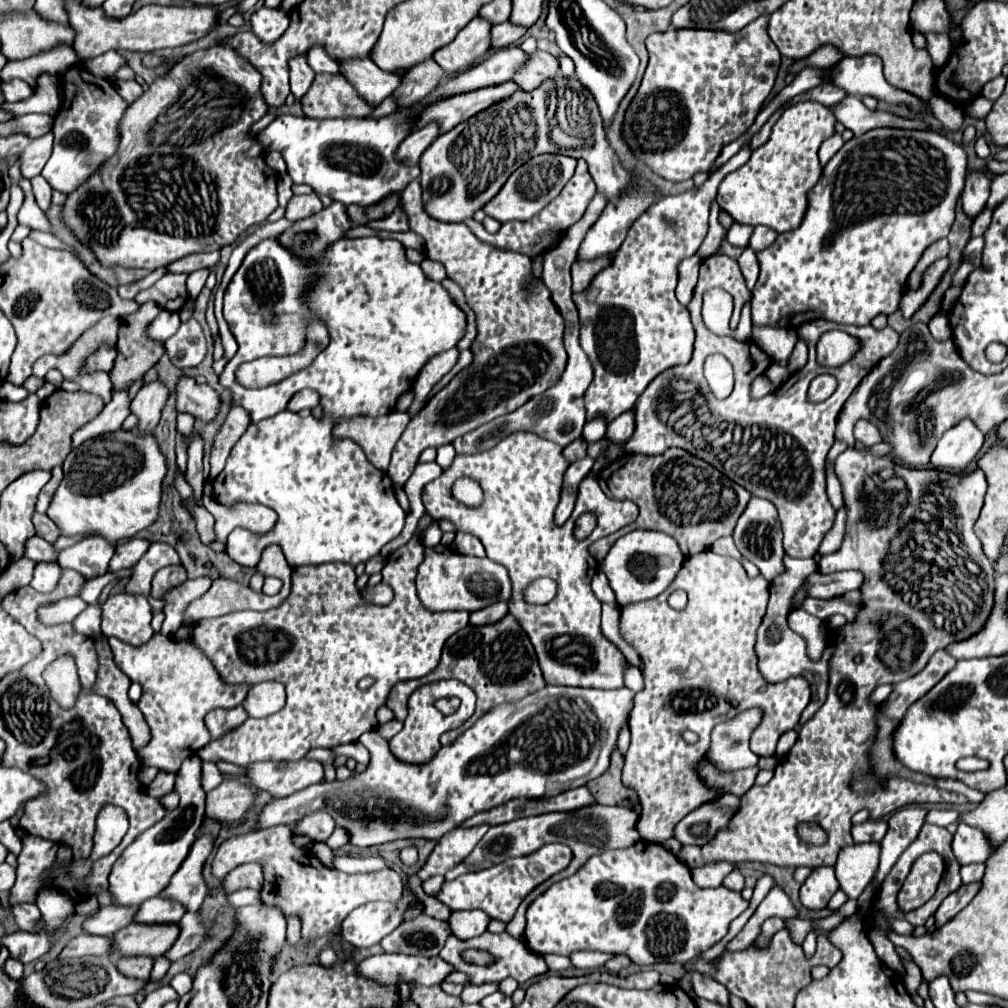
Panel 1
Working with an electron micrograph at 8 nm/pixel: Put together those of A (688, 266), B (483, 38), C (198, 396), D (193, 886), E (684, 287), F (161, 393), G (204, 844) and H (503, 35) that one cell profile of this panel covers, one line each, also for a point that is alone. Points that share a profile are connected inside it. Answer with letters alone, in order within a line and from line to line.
A E
B
C
D G
F
H

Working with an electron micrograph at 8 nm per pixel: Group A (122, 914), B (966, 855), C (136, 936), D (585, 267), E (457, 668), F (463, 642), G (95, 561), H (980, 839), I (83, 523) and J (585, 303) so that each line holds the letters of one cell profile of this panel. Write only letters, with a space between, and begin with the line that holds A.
A
B H
C
D
E F
G
I
J

